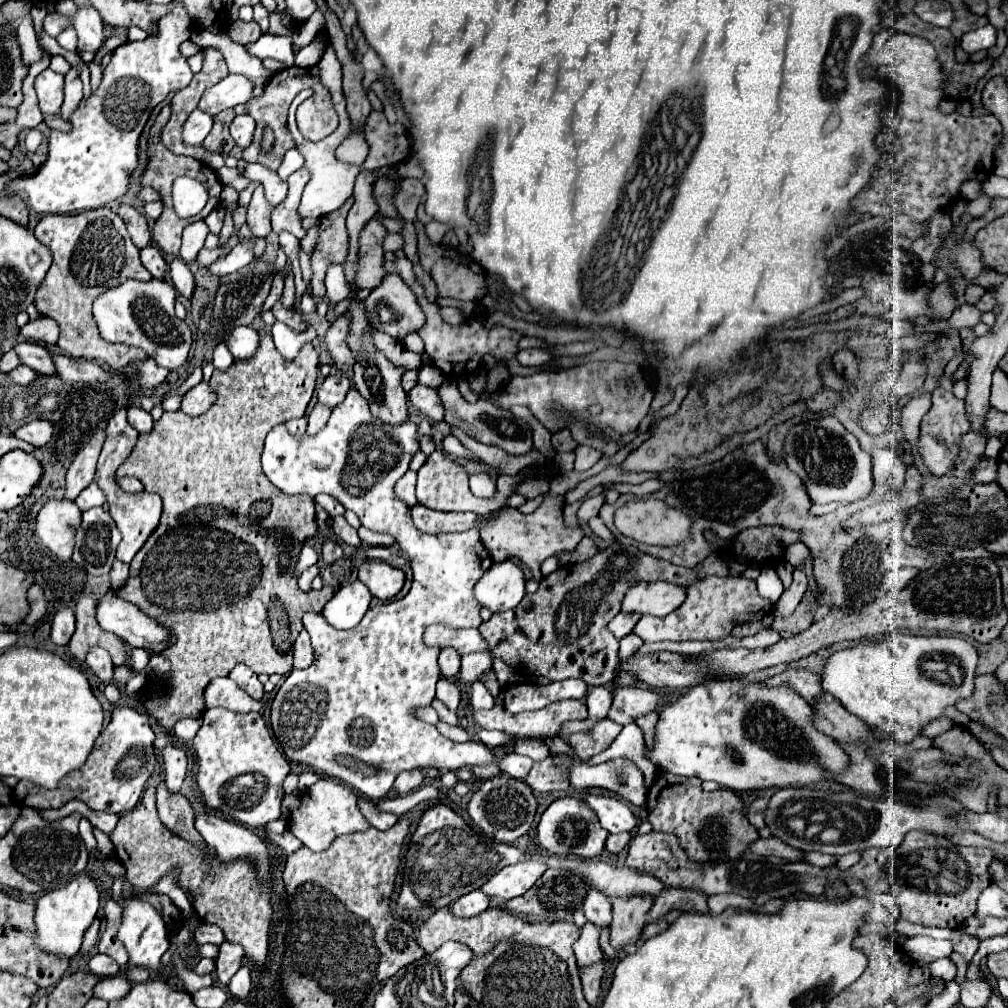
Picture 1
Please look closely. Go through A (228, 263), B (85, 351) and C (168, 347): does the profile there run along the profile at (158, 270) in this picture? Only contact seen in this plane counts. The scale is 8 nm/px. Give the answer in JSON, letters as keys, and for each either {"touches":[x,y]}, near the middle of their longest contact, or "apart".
{"A":"apart","B":{"touches":[144,265]},"C":{"touches":[159,278]}}

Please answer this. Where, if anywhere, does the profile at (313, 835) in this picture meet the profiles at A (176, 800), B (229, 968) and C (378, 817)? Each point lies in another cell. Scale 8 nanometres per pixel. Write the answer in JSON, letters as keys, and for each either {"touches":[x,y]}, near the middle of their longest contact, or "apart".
{"A":"apart","B":"apart","C":{"touches":[361,812]}}

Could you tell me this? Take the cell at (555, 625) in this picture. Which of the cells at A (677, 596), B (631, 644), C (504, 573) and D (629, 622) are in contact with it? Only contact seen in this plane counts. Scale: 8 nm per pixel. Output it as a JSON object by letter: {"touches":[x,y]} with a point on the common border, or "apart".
{"A":{"touches":[650,581]},"B":{"touches":[618,650]},"C":{"touches":[512,607]},"D":{"touches":[611,631]}}

